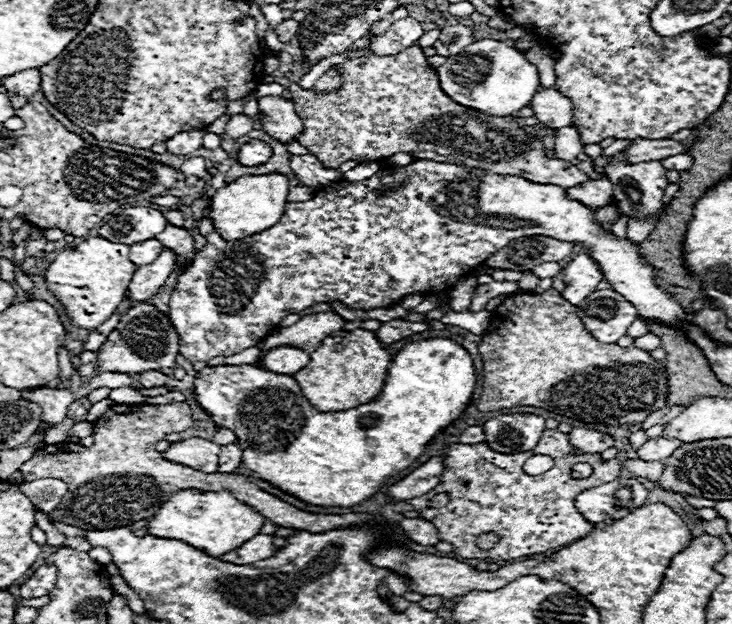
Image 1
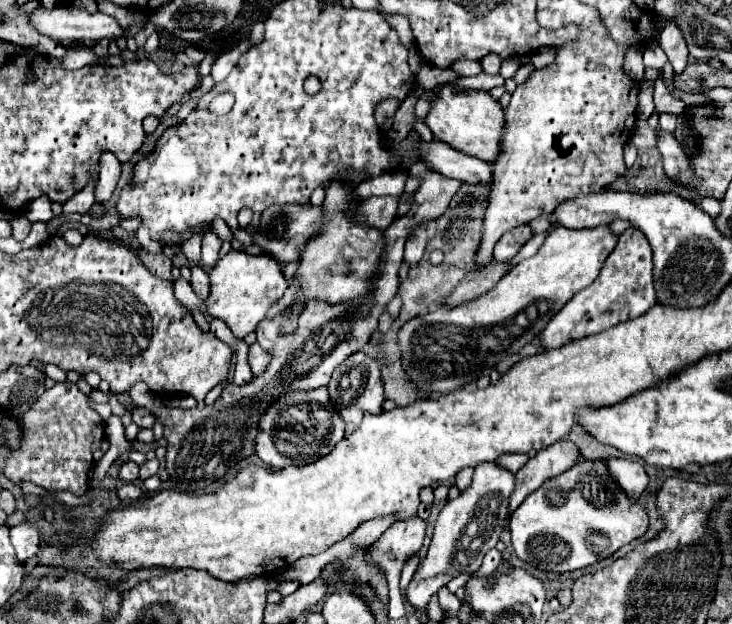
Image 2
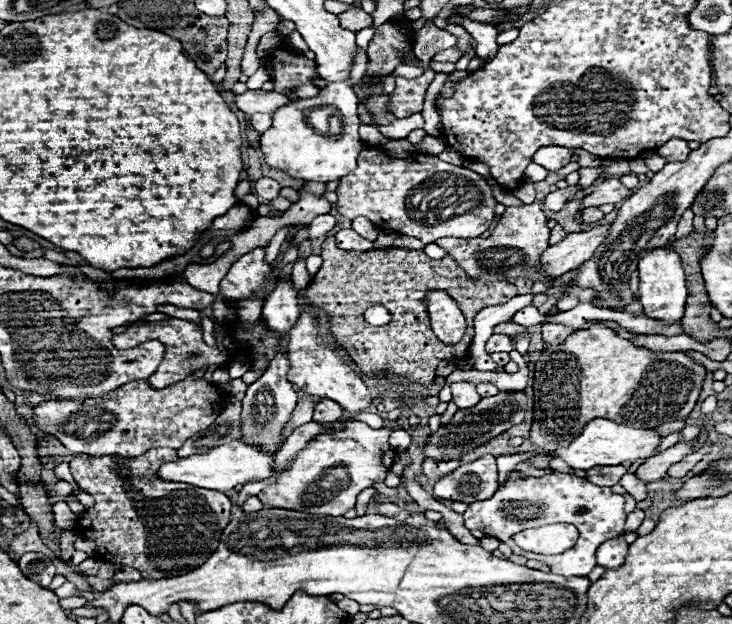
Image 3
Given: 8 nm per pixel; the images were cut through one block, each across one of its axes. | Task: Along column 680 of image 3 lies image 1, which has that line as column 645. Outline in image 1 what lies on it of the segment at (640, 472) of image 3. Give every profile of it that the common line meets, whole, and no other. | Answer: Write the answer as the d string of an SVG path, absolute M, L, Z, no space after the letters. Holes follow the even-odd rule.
M658 436L658 438L650 438L644 446L640 446L638 448L638 456L642 460L664 460L678 446L680 446L680 440L670 440L666 436Z

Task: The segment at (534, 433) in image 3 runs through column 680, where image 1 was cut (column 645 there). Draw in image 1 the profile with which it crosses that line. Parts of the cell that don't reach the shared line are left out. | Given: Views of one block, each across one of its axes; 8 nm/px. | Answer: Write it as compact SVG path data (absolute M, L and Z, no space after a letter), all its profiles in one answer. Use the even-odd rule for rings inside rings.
M554 288L546 290L546 292L520 292L520 294L512 294L508 298L504 298L500 302L500 306L496 306L496 310L492 310L492 318L490 318L490 326L486 328L486 332L482 334L482 344L478 346L480 354L482 354L482 362L484 362L484 390L482 396L478 400L478 410L480 412L492 412L492 410L502 410L502 408L512 408L512 406L538 406L544 408L548 412L554 414L562 414L574 420L586 420L586 422L602 422L602 424L638 424L644 422L648 414L660 410L666 406L666 394L668 394L668 378L664 376L664 368L660 368L660 362L656 362L648 352L630 346L630 348L620 348L618 344L602 344L598 340L594 340L586 330L582 320L576 316L576 306L568 304L568 300L564 300L560 296L560 292L556 292Z

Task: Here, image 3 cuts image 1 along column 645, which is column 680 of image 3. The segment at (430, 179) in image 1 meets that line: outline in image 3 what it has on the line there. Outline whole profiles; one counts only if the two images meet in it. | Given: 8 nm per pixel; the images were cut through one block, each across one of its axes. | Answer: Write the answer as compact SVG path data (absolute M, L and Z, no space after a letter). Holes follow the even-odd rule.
M654 248L648 252L640 262L638 262L638 272L640 272L640 292L638 298L644 306L644 314L648 318L656 318L664 324L678 322L684 314L688 290L686 290L686 280L684 280L684 268L680 262L680 256L670 250L670 248Z

